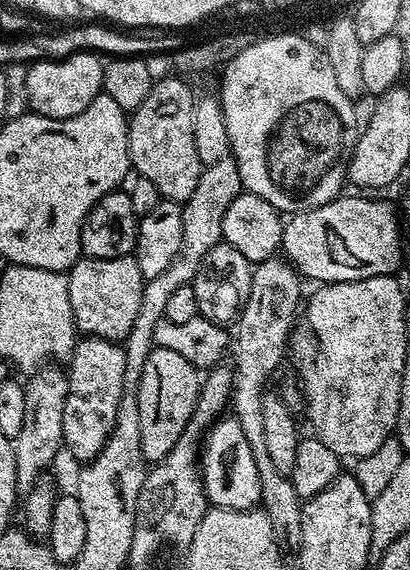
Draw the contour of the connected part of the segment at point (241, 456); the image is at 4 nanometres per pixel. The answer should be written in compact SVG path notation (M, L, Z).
M222 417L209 428L199 456L201 483L205 486L205 498L212 506L226 507L236 511L252 511L261 502L259 493L259 473L251 458L251 445L239 429L239 421L232 417Z

